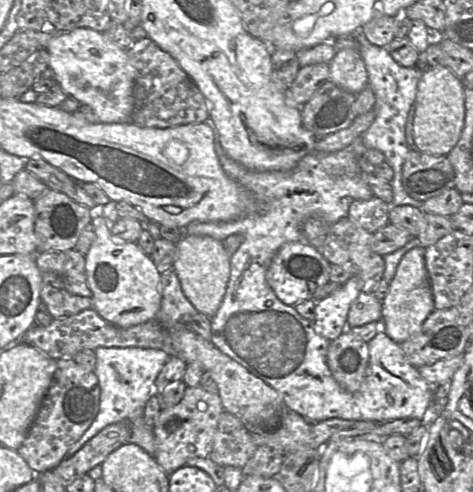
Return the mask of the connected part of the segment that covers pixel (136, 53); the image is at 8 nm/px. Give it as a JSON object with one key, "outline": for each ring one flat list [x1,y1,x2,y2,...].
{"outline":[[148,37,135,40,127,51,133,67,134,111,132,122,139,127,169,127,209,122,209,104,176,60]]}

